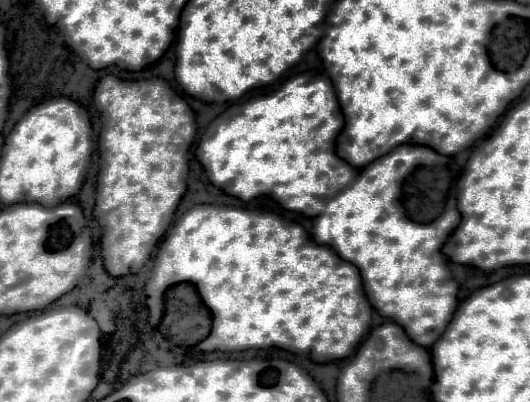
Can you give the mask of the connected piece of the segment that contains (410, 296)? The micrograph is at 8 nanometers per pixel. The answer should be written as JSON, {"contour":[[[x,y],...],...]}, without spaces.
{"contour":[[[403,144],[403,146],[395,148],[393,152],[389,152],[387,156],[383,156],[383,158],[375,160],[373,164],[365,166],[365,168],[361,170],[359,178],[357,178],[349,188],[341,190],[337,196],[329,198],[329,200],[323,204],[321,214],[319,214],[317,220],[315,220],[313,240],[315,240],[317,244],[321,244],[321,246],[331,248],[331,250],[333,250],[337,256],[341,256],[343,260],[355,264],[355,266],[359,268],[359,272],[361,272],[363,290],[365,290],[369,302],[373,304],[373,308],[375,308],[383,318],[389,318],[391,322],[399,324],[399,326],[407,332],[407,336],[409,336],[417,346],[423,346],[423,348],[431,348],[431,346],[435,344],[435,340],[443,334],[445,326],[449,324],[449,320],[451,320],[451,316],[453,316],[453,310],[455,310],[455,306],[457,306],[457,290],[459,290],[459,288],[457,288],[455,280],[451,278],[451,272],[449,272],[449,268],[447,268],[447,264],[445,264],[447,260],[445,260],[445,256],[441,254],[441,246],[443,246],[443,242],[447,240],[447,236],[457,228],[457,224],[459,224],[459,220],[461,220],[461,214],[457,212],[457,200],[455,200],[455,196],[457,196],[457,186],[455,186],[455,182],[457,182],[457,174],[459,174],[459,172],[461,172],[461,166],[457,166],[455,158],[441,156],[441,154],[437,154],[435,150],[427,148],[427,146],[407,146],[407,144]]]}

